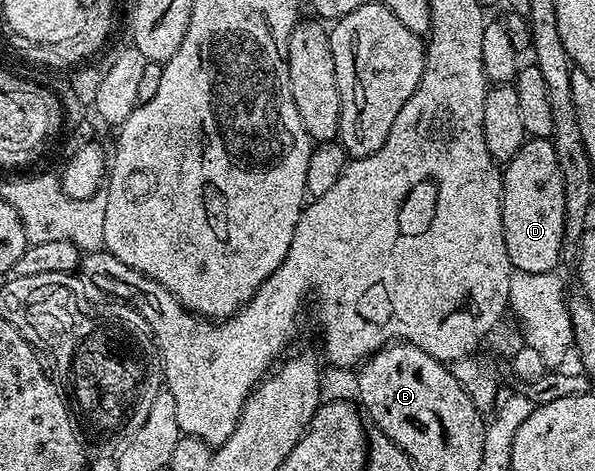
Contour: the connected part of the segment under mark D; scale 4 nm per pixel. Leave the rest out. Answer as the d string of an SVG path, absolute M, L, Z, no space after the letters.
M527 139L509 164L505 165L502 173L502 225L511 269L540 274L555 271L559 267L558 259L562 256L566 239L564 178L560 178L560 162L556 162L556 150L549 139Z

